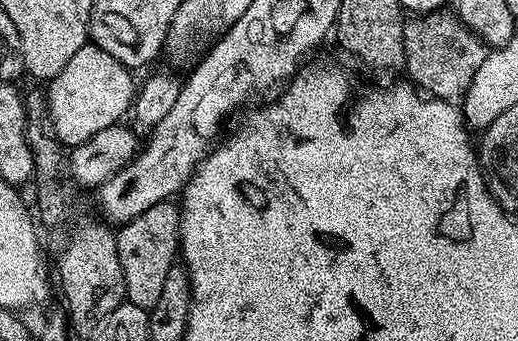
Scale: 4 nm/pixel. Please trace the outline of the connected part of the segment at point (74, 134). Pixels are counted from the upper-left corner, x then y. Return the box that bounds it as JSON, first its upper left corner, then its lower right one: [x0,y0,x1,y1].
[45,44,137,148]

